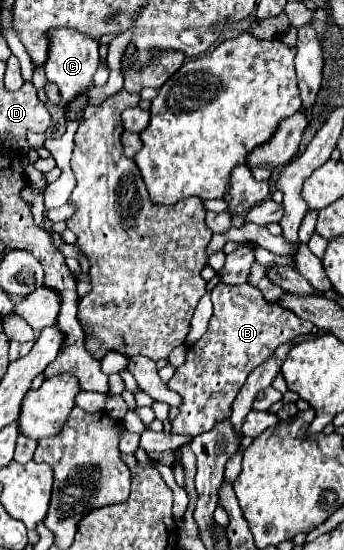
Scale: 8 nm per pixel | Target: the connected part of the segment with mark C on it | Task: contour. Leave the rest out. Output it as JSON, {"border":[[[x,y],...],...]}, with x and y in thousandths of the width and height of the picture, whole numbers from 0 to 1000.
{"border":[[[151,55],[151,91],[140,98],[140,113],[128,120],[134,142],[140,149],[157,149],[174,160],[174,189],[169,196],[180,204],[192,204],[198,189],[233,175],[250,171],[256,160],[273,149],[273,135],[285,127],[285,73],[279,69],[256,69],[221,55]]]}

